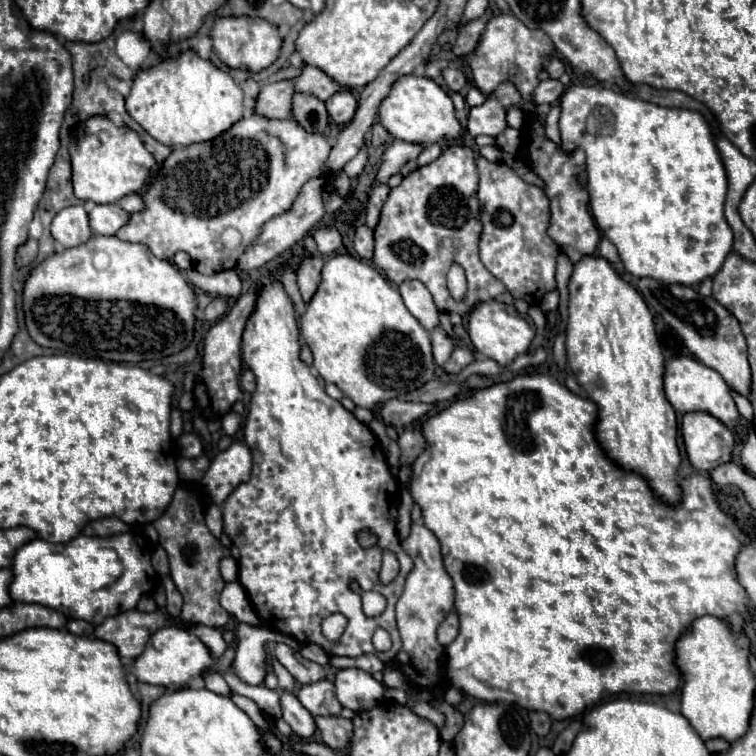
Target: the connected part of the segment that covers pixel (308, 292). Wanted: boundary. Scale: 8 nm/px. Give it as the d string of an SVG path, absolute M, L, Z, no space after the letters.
M300 257L298 259L298 289L302 293L302 299L304 301L310 301L310 297L314 295L318 283L320 283L320 271L322 271L322 265L324 265L324 259L322 257Z

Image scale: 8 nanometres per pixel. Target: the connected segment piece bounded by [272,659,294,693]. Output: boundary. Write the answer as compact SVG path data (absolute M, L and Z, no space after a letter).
M274 659L272 661L274 663L274 673L276 673L276 677L278 677L278 681L280 681L280 689L282 691L290 691L290 693L294 693L294 677Z

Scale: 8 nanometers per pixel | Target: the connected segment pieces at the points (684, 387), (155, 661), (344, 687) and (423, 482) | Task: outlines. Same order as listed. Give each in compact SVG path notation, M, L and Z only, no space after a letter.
M674 357L670 361L666 361L664 365L664 391L668 401L672 403L672 407L680 413L688 413L688 411L706 411L714 417L718 417L722 423L726 423L732 431L736 431L738 427L738 409L730 397L728 385L726 381L710 367L702 365L698 359L694 357Z
M172 625L172 627L162 627L148 637L142 655L134 659L132 673L136 675L136 679L140 683L162 685L162 687L170 687L170 685L186 687L192 677L198 677L204 669L208 669L212 665L214 665L214 659L208 653L208 649L204 647L204 643L196 635L188 633L184 627Z
M340 669L334 683L342 707L354 713L372 709L382 699L382 683L362 669Z
M534 373L518 375L510 381L476 389L468 397L454 399L446 409L434 417L428 417L420 425L426 447L412 465L410 493L422 509L424 525L438 537L444 555L444 569L454 581L454 607L460 617L460 633L446 647L444 673L450 679L450 685L462 689L466 695L480 701L506 701L524 709L544 711L556 721L570 719L608 695L668 695L680 687L680 673L674 665L674 643L690 627L690 623L702 615L728 617L734 611L742 615L748 613L748 597L736 581L734 569L734 559L744 545L744 535L736 527L734 519L720 511L710 481L704 475L692 475L680 483L682 503L678 507L658 503L642 477L622 471L604 455L594 437L594 421L596 405L590 399L578 397L550 375Z

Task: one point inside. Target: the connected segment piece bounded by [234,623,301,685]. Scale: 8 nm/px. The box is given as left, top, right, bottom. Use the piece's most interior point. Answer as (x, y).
(250, 662)

